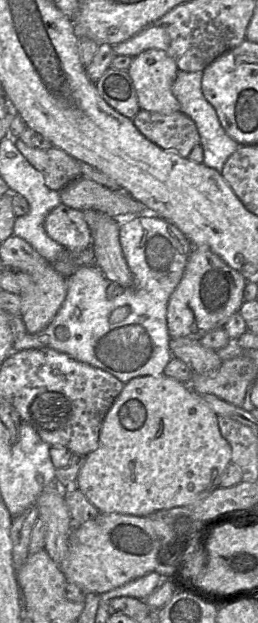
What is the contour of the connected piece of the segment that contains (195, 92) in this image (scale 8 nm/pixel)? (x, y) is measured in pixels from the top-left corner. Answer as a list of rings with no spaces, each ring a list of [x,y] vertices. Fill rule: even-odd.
[[[180,70],[172,84],[172,92],[180,104],[180,111],[190,117],[196,125],[199,134],[199,144],[203,148],[202,163],[221,172],[227,158],[240,144],[232,139],[221,126],[216,110],[203,96],[201,81],[201,71],[186,72]]]

